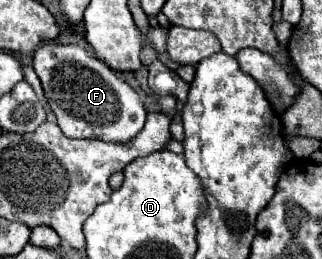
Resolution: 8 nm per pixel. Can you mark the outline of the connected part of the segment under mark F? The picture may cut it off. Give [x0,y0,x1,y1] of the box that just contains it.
[34,44,146,144]

